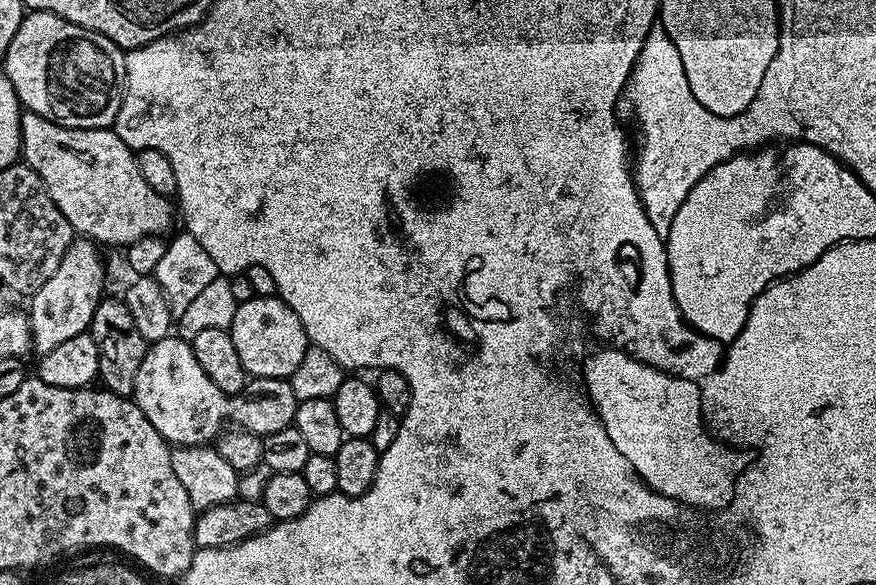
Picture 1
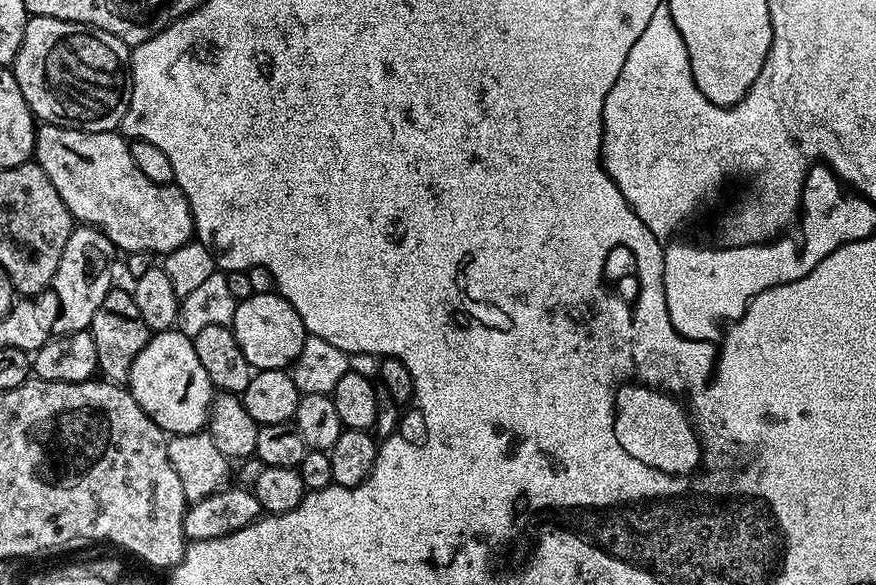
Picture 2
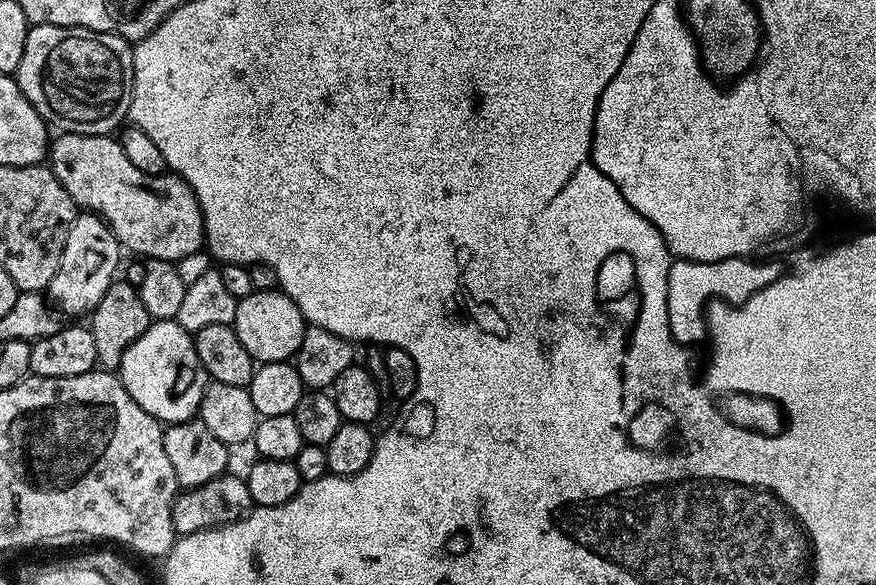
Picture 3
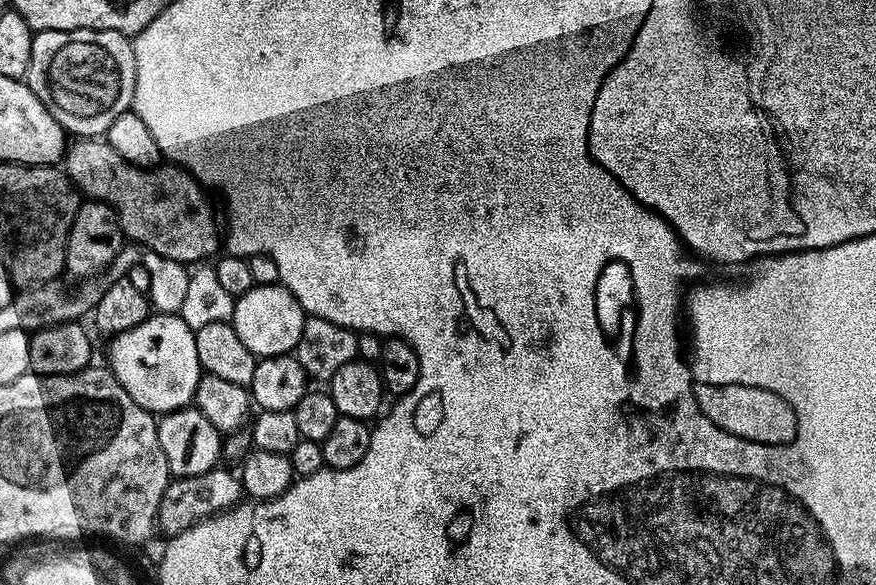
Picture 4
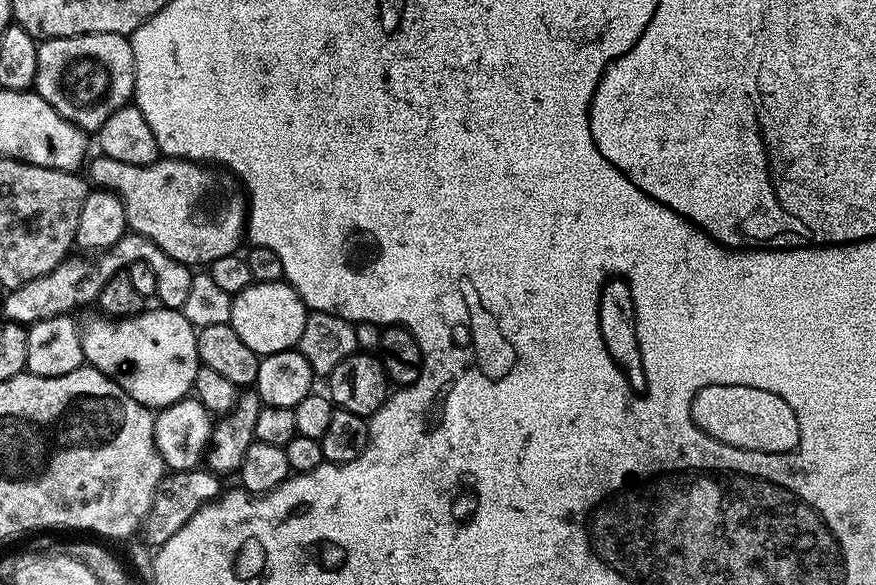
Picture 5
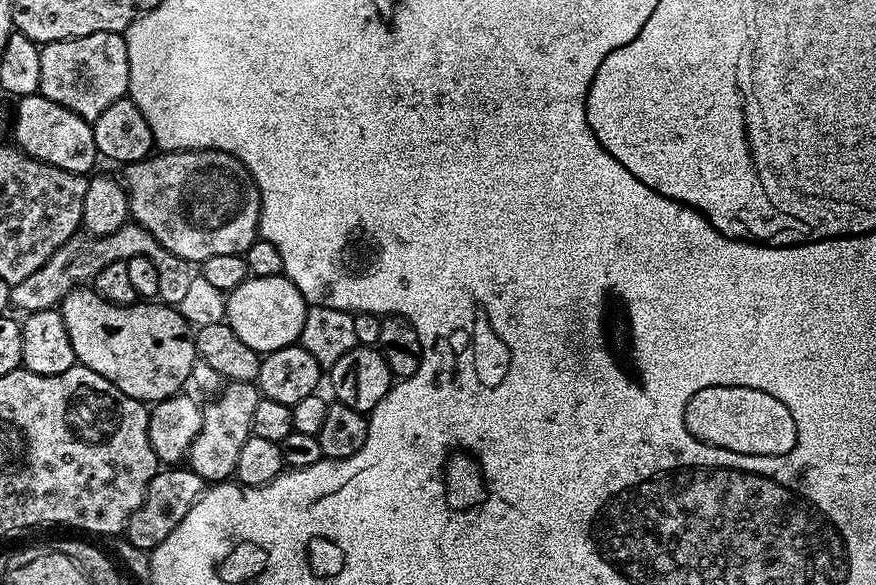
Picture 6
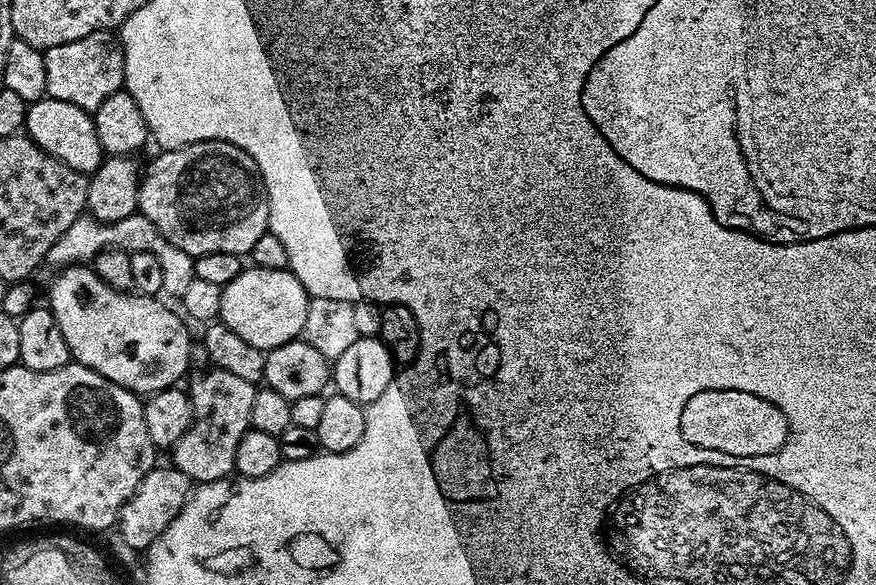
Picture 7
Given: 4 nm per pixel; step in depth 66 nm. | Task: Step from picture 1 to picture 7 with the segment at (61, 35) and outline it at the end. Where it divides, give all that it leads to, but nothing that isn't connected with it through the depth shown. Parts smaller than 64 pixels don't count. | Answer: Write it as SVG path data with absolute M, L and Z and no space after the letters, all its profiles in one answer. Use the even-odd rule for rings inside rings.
M111 31L95 32L86 38L78 38L74 42L66 42L62 46L54 46L44 52L44 61L46 62L46 93L51 99L61 100L62 102L70 102L74 106L78 106L88 113L95 113L98 106L102 106L102 102L106 102L106 98L110 98L110 94L121 91L124 88L124 50L120 47L120 41Z

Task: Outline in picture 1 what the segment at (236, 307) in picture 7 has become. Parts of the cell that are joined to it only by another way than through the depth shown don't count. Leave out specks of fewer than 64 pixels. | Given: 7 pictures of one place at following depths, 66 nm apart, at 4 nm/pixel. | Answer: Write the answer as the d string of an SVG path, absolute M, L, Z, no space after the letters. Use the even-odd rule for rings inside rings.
M279 295L239 301L230 331L234 346L238 346L238 358L242 358L244 371L252 378L283 380L292 377L310 347L298 314L290 310Z

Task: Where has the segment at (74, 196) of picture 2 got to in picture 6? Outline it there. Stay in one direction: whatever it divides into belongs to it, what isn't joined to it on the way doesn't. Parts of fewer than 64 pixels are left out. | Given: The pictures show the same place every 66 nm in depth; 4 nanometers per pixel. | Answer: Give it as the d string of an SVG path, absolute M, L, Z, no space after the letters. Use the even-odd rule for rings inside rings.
M197 148L182 152L160 152L140 160L137 164L127 165L128 210L131 219L140 224L166 250L178 258L202 262L217 254L241 255L258 239L260 227L260 191L256 180L248 173L248 167L236 156L220 152L217 148Z

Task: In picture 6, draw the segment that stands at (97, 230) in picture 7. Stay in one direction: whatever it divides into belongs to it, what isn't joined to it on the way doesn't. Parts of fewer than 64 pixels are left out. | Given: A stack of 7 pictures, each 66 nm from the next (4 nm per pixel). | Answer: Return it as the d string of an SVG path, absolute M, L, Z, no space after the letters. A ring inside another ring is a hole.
M135 222L124 224L118 230L114 230L114 234L73 236L37 272L30 274L30 278L22 278L22 282L11 285L12 304L16 308L21 308L21 313L24 314L56 308L73 288L87 285L95 278L98 270L102 270L102 266L110 266L110 262L119 260L128 261L135 256L150 258L150 262L158 266L159 299L169 306L179 306L185 293L188 293L190 282L194 277L193 261L178 258L173 252L166 250L166 246L162 246L162 242L154 238L154 234L150 234Z

